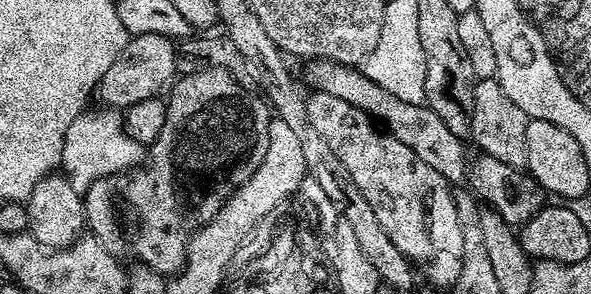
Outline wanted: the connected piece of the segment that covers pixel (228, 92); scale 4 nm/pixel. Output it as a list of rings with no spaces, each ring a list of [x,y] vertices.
[[[201,67],[192,73],[185,73],[171,86],[171,89],[172,94],[166,97],[165,125],[162,127],[161,133],[157,135],[156,141],[150,145],[150,157],[152,153],[152,161],[145,160],[143,164],[131,171],[115,173],[109,177],[98,179],[82,195],[84,199],[84,220],[86,222],[87,232],[91,236],[97,237],[102,243],[102,247],[106,247],[106,251],[110,251],[113,257],[117,259],[133,257],[131,259],[133,262],[150,267],[154,271],[165,275],[175,275],[184,268],[184,259],[188,255],[188,242],[192,240],[196,230],[207,225],[208,222],[213,221],[217,213],[228,202],[228,198],[233,196],[241,185],[245,185],[258,171],[258,167],[266,161],[266,151],[268,150],[268,122],[270,120],[270,106],[264,100],[263,96],[259,92],[242,86],[234,79],[234,75],[226,72],[224,69]]]

